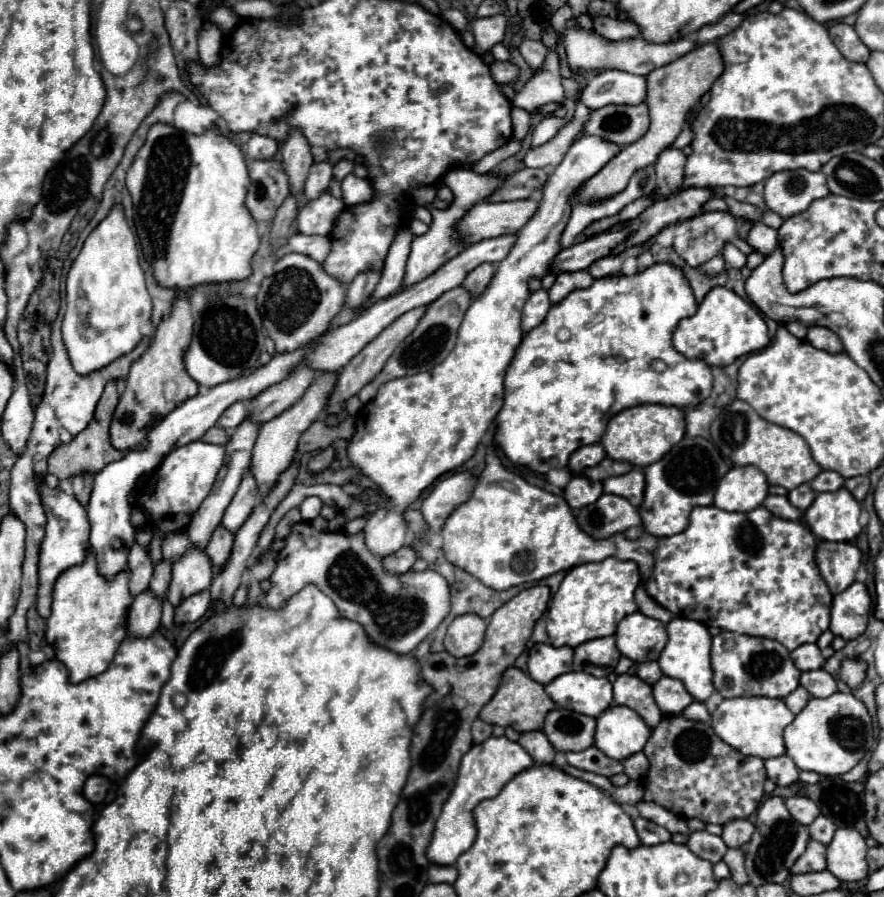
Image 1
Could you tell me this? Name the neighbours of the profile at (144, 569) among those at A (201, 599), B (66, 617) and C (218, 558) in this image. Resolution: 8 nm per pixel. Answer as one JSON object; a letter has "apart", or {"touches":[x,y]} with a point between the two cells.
{"A":"apart","B":{"touches":[129,581]},"C":"apart"}

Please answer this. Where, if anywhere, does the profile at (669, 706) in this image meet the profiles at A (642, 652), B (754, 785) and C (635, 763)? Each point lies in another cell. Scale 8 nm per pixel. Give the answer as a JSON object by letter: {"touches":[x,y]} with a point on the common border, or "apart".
{"A":"apart","B":{"touches":[672,715]},"C":"apart"}

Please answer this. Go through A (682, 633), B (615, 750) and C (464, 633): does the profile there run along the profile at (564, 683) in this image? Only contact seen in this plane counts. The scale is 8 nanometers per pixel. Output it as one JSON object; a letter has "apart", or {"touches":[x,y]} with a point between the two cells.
{"A":"apart","B":{"touches":[603,711]},"C":"apart"}

